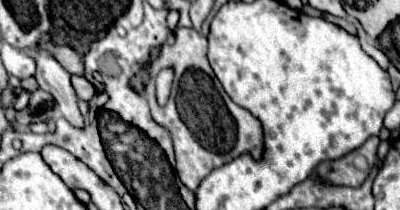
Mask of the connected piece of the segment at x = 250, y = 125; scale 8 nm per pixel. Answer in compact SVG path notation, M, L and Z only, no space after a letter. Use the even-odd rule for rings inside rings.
M177 29L175 43L163 45L159 57L153 61L151 79L145 85L145 97L151 107L153 119L167 127L173 137L175 157L177 157L177 175L189 189L197 189L199 183L213 171L235 159L237 155L251 153L253 157L261 155L261 123L243 107L235 105L231 97L221 87L207 61L207 39L195 29ZM159 69L173 69L173 85L167 105L159 105L155 99L155 77Z

